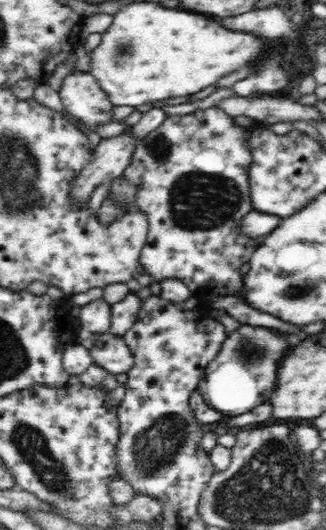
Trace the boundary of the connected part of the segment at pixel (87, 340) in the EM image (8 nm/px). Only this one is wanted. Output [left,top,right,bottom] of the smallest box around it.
[81,334,135,374]

